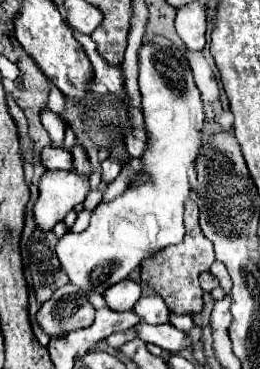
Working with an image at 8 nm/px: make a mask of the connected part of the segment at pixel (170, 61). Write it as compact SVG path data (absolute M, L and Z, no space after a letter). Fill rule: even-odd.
M155 35L149 43L141 45L139 89L143 95L143 115L149 131L143 171L151 179L125 189L123 195L109 203L99 203L91 213L91 225L83 233L67 231L57 243L61 271L65 271L79 291L87 291L87 295L103 295L111 285L127 279L127 275L143 259L155 255L167 245L181 243L185 235L183 203L191 191L187 165L197 159L203 143L203 101L187 59L169 39Z

